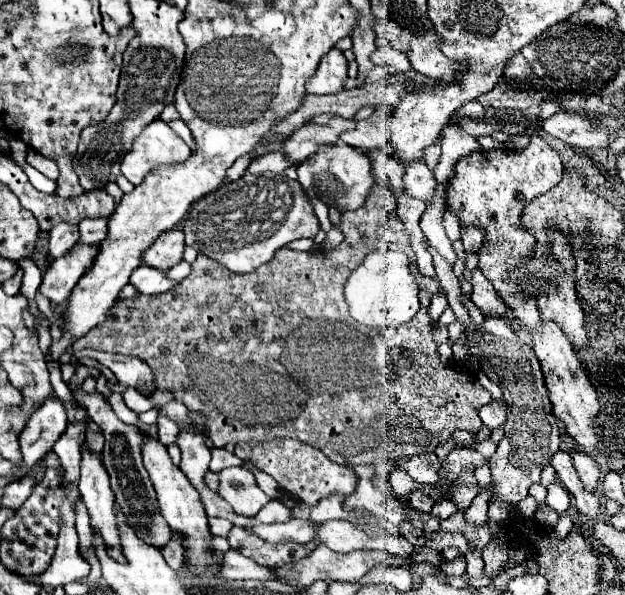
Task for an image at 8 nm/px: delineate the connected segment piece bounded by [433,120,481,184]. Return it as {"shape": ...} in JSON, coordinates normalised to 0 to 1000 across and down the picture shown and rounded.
{"shape":[[[734,202],[715,208],[712,218],[706,222],[706,266],[702,266],[702,276],[693,286],[696,303],[702,309],[715,309],[731,266],[747,262],[747,259],[763,255],[763,252],[770,252],[766,235],[760,229],[744,225]]]}

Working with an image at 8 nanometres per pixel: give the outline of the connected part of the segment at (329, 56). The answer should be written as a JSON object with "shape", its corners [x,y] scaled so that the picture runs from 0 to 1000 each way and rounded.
{"shape":[[[533,81],[514,97],[507,124],[491,138],[491,155],[504,161],[536,158],[552,151],[552,138],[555,138],[555,101],[539,81]]]}

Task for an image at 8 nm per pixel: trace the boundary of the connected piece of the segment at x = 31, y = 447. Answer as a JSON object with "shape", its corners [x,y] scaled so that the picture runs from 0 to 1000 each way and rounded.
{"shape":[[[82,666],[66,689],[50,696],[30,729],[30,756],[37,773],[27,780],[34,793],[53,787],[75,763],[107,719],[107,686],[94,666]]]}

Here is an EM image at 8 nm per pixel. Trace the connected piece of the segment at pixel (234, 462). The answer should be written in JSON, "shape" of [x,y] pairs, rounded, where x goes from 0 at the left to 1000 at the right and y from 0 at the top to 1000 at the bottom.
{"shape":[[[344,750],[344,753],[338,753],[338,763],[341,763],[341,770],[338,770],[338,790],[341,793],[354,793],[354,790],[360,790],[366,783],[386,783],[389,780],[376,763],[363,760],[360,753]]]}

